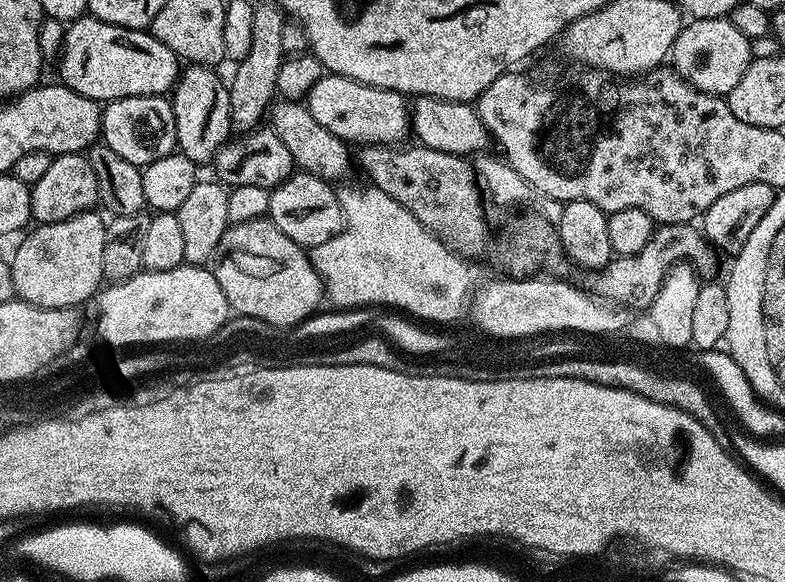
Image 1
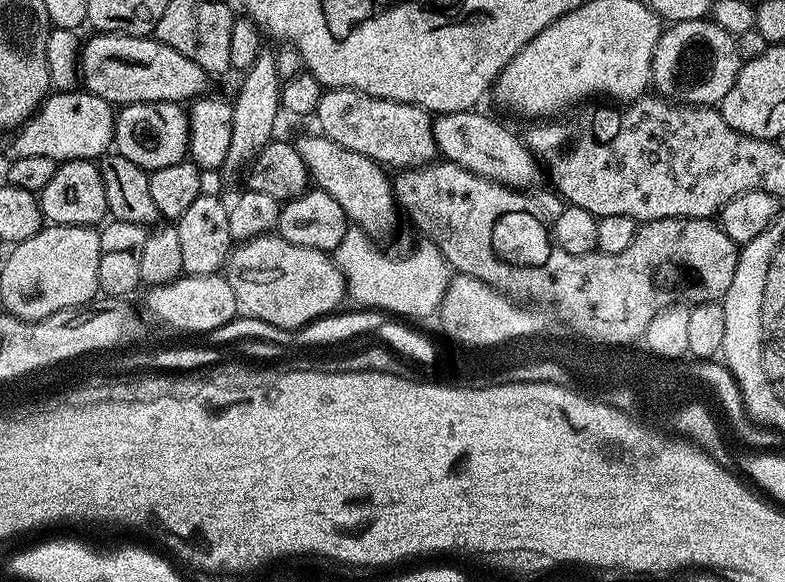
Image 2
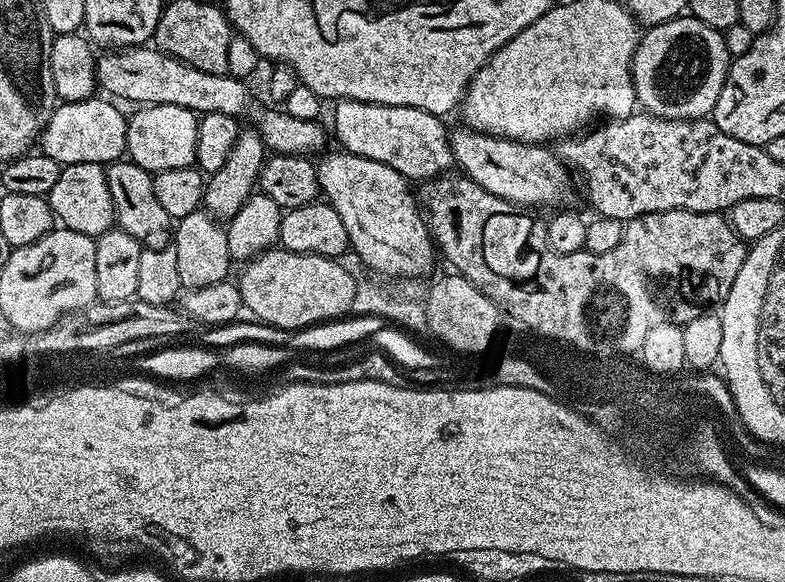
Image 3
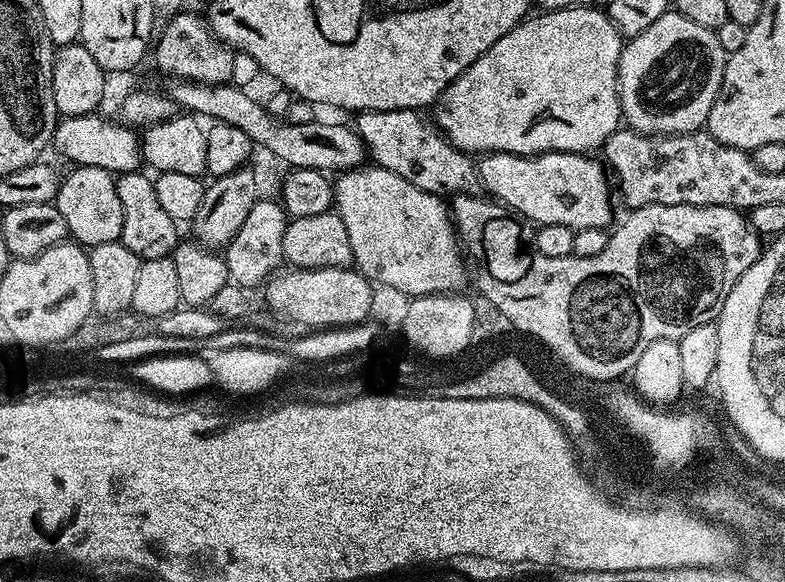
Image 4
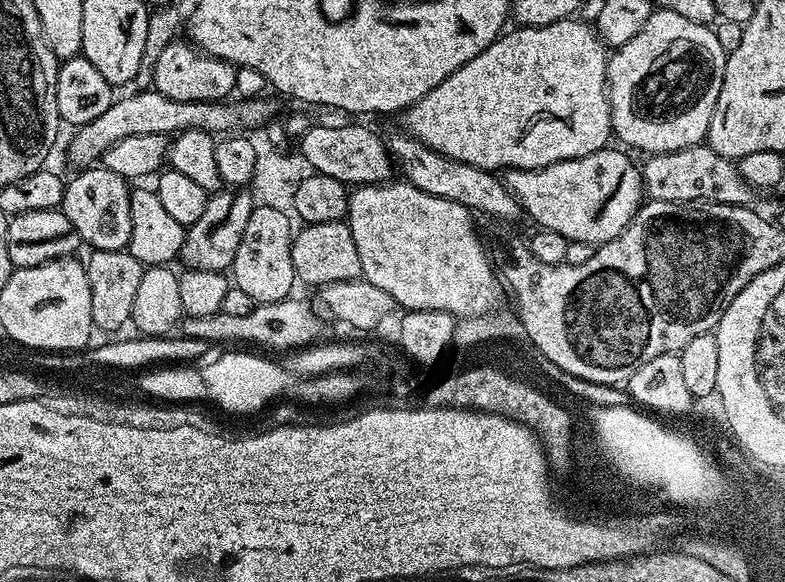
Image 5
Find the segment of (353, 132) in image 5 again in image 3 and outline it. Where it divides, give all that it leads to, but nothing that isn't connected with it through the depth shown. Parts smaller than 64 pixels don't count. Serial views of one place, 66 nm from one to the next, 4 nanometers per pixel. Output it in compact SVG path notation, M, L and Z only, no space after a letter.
M155 46L108 50L103 54L105 56L101 55L96 61L96 82L101 89L105 88L109 92L105 92L109 97L117 101L133 100L133 105L136 106L146 104L182 106L197 114L213 112L237 118L249 116L250 119L256 120L252 122L257 134L262 138L265 149L269 153L281 156L312 158L329 147L330 136L326 128L324 133L323 123L290 118L288 112L276 106L263 108L262 105L256 104L251 90L247 88L249 85L239 80L237 76L206 74L206 70L198 70L178 58L168 56Z

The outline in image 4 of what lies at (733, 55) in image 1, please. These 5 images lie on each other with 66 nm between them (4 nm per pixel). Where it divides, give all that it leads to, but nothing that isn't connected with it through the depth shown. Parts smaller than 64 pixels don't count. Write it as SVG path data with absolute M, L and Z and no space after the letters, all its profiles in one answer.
M675 10L662 14L662 18L646 26L642 34L631 37L620 52L618 90L623 123L643 136L676 136L701 131L708 123L710 106L714 106L720 95L725 59L726 53L713 29L698 26L698 22L690 22L690 18Z

